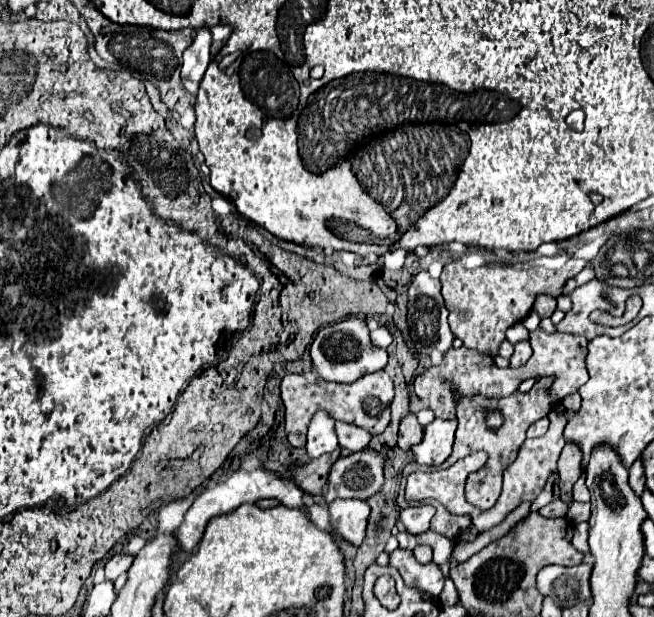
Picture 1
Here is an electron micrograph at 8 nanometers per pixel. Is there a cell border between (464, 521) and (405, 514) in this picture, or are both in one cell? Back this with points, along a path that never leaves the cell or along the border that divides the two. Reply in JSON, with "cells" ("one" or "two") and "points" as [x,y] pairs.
{"cells":"two","points":[[422,503],[424,505],[432,505],[433,507],[435,507],[435,515],[431,520],[429,529]]}

